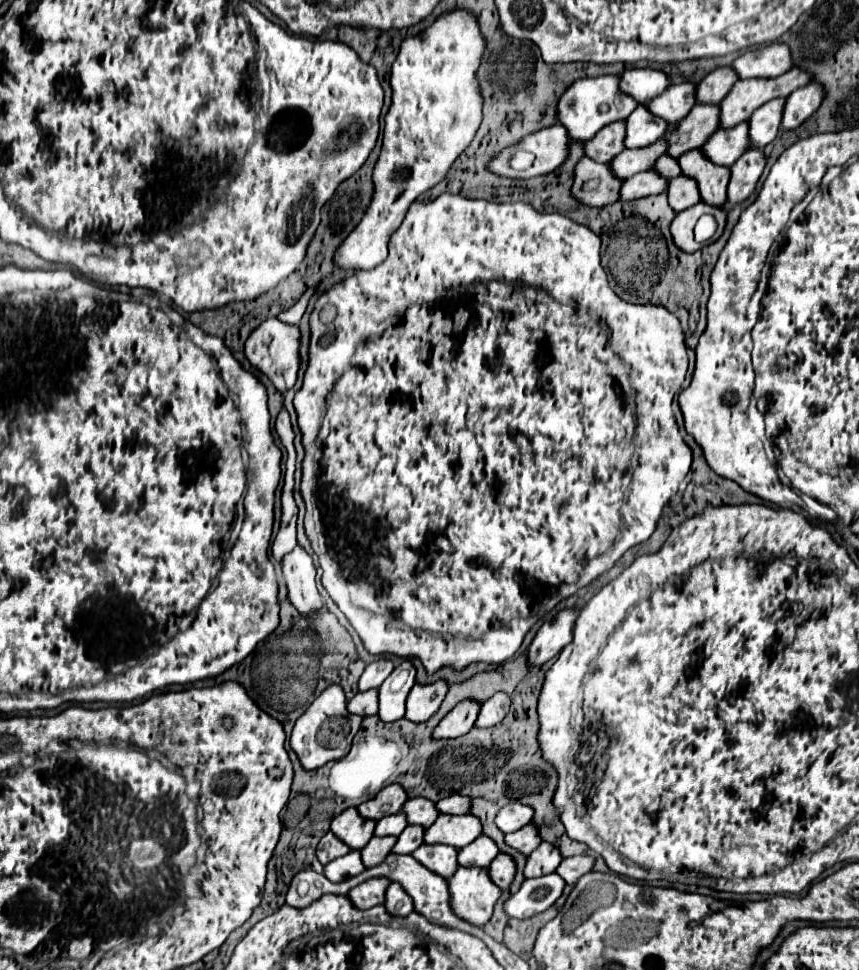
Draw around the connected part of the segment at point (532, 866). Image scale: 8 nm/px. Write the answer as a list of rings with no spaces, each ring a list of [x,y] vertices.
[[[541,842],[537,850],[533,850],[527,856],[527,864],[523,868],[523,876],[525,878],[539,878],[545,874],[551,874],[557,870],[557,866],[561,864],[561,854],[557,852],[557,848],[553,848],[551,844]]]

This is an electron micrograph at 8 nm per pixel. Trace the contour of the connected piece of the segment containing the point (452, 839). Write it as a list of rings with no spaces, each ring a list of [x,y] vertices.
[[[473,814],[439,816],[435,824],[425,830],[423,842],[425,844],[447,844],[459,850],[479,836],[481,836],[481,822]]]

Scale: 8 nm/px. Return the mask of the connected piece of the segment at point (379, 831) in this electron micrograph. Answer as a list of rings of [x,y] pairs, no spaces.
[[[393,814],[377,822],[373,836],[399,836],[403,830],[405,830],[405,818],[401,814]]]

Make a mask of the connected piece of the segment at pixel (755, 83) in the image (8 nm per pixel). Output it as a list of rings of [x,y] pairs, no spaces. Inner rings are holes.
[[[791,68],[777,80],[737,80],[719,104],[719,128],[733,128],[773,98],[787,98],[793,90],[809,84],[809,74]]]

